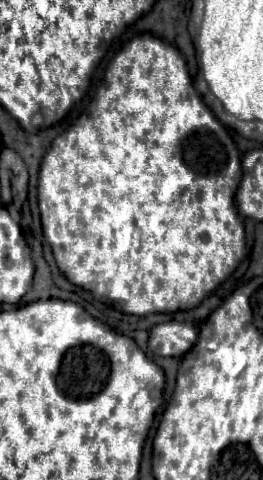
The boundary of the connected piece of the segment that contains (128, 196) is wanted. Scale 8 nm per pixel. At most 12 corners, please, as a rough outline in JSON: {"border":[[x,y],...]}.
{"border":[[135,36],[42,158],[60,272],[146,316],[242,260],[232,136]]}

